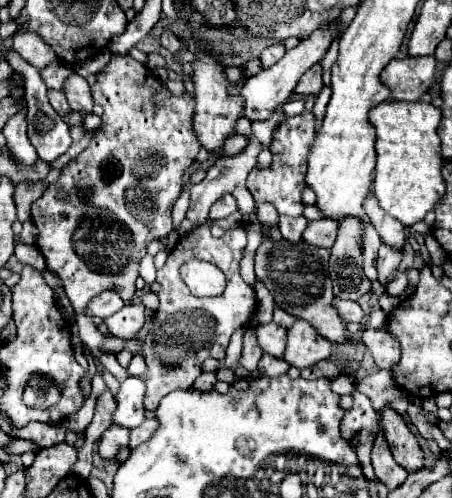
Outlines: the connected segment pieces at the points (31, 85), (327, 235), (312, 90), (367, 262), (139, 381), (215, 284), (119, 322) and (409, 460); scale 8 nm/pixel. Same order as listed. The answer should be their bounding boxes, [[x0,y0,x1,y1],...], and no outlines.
[[8,53,72,163],[304,219,338,249],[296,63,324,95],[362,225,382,281],[114,377,146,429],[182,259,226,297],[104,303,144,341],[378,405,424,471]]

